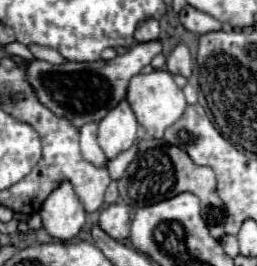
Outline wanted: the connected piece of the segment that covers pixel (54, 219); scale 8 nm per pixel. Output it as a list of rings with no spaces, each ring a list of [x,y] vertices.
[[[69,182],[61,184],[57,192],[51,192],[41,206],[39,216],[43,218],[47,234],[59,242],[71,242],[85,226],[85,210],[81,208]]]

